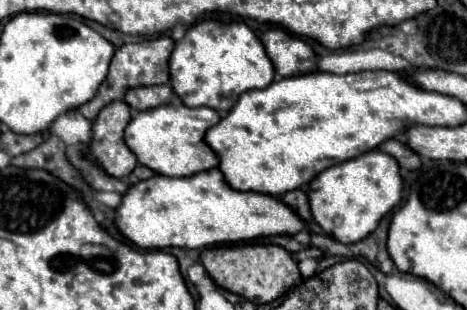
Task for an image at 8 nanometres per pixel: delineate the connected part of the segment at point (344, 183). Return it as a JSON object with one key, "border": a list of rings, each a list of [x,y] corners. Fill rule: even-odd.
{"border":[[[368,151],[360,157],[322,171],[308,187],[314,221],[340,243],[356,243],[370,235],[382,217],[402,201],[402,175],[398,161],[384,151]]]}

